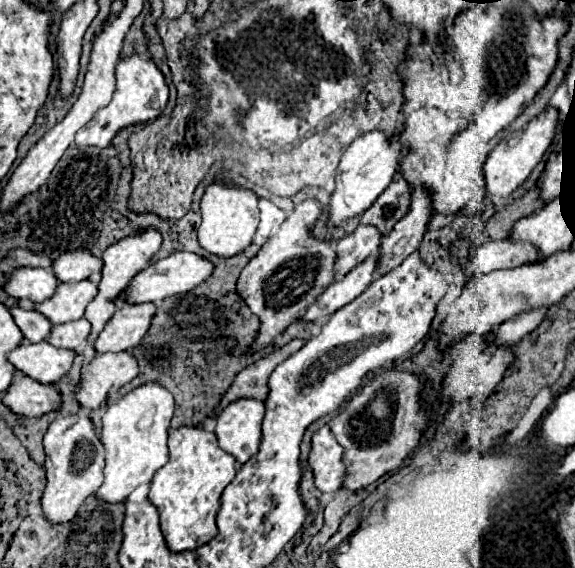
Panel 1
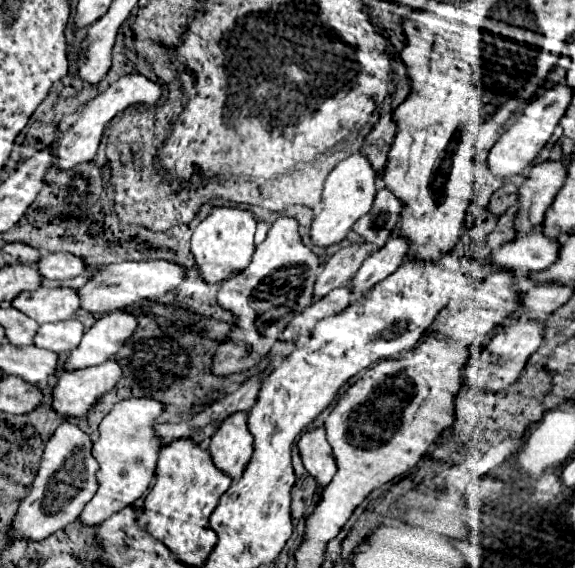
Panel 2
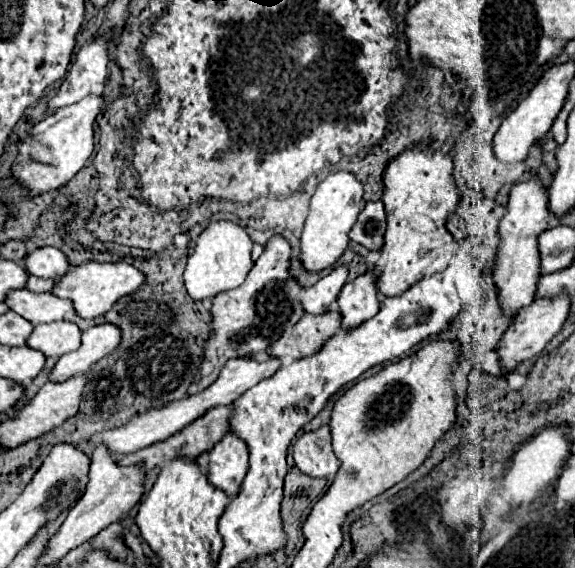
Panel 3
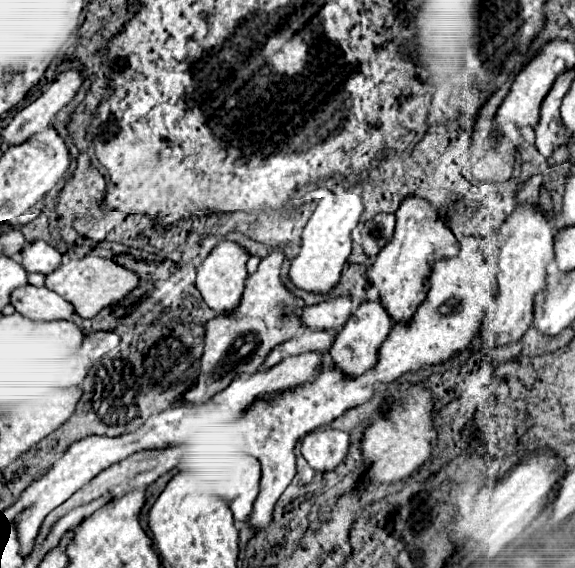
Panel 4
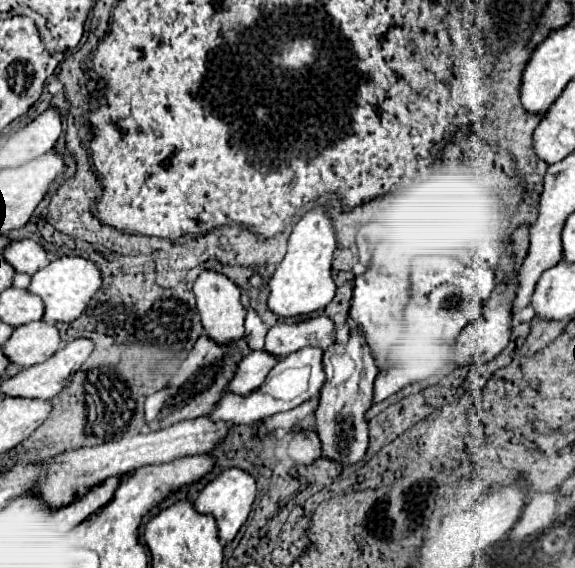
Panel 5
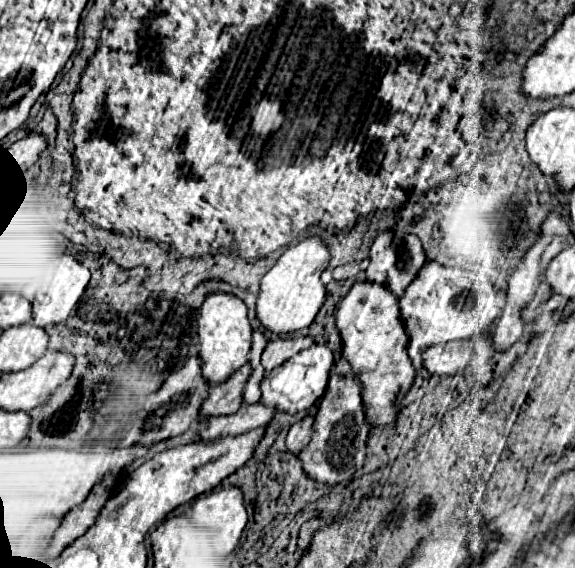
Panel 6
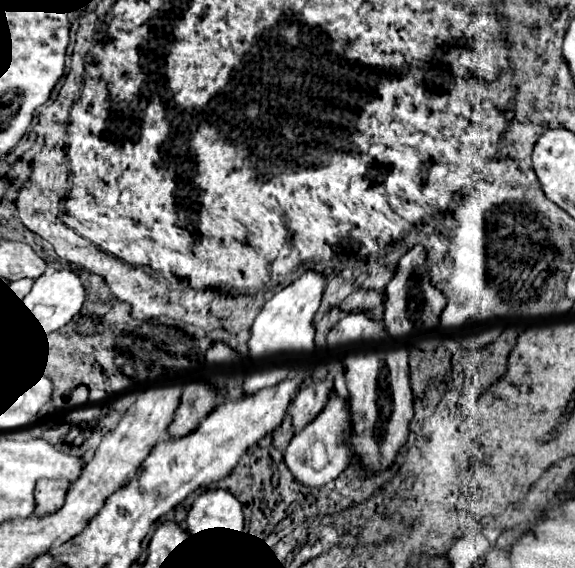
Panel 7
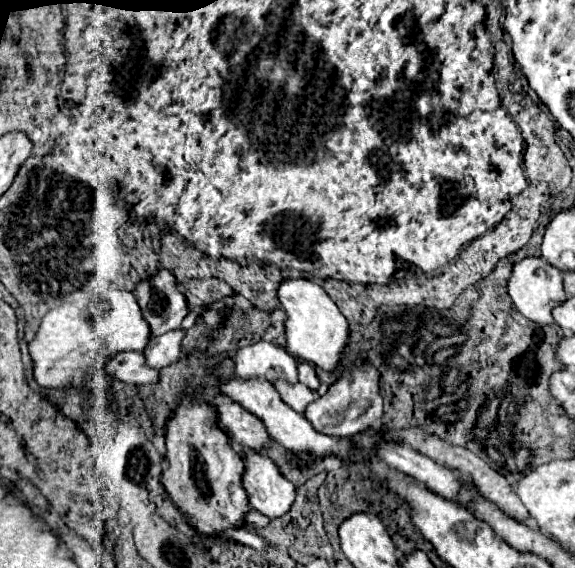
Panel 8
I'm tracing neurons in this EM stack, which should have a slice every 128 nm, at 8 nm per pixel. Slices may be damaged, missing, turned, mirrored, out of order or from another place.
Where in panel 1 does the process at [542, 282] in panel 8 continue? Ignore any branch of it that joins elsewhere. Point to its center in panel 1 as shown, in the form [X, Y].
[174, 275]

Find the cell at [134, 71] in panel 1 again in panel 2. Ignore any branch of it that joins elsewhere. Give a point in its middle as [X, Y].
[76, 143]

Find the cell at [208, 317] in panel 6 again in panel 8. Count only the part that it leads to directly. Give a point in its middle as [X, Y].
[354, 403]

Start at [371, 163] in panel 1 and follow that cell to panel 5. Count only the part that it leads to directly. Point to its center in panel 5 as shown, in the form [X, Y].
[303, 283]

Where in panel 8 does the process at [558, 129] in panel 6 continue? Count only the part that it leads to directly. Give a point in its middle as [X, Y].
[0, 166]

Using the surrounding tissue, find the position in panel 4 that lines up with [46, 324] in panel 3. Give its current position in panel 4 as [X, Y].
[57, 322]

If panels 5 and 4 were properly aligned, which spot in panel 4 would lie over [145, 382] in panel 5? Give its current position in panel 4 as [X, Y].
[156, 380]

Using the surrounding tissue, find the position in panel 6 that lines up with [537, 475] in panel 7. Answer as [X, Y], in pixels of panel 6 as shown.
[539, 488]

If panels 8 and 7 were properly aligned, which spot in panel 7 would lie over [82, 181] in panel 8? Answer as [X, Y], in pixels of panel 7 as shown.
[495, 197]

